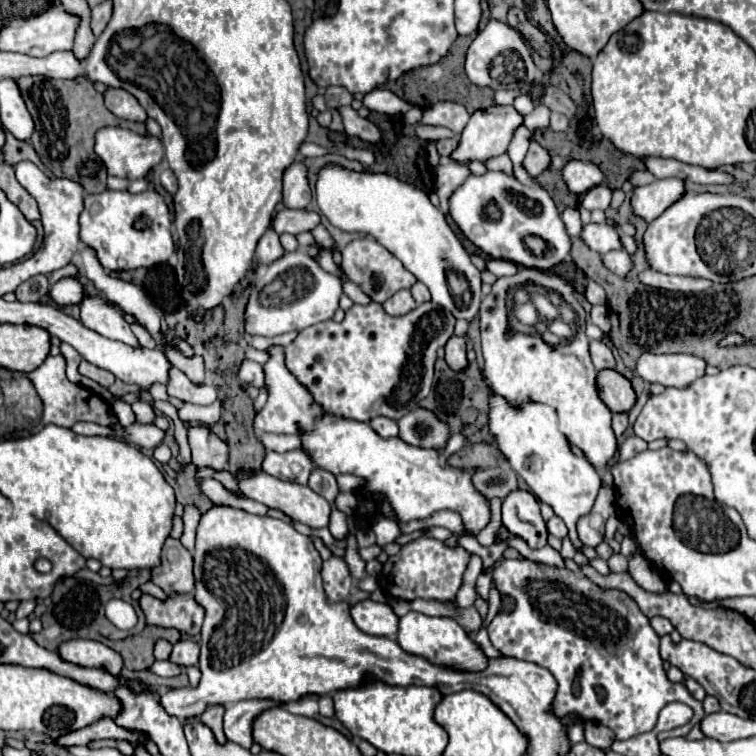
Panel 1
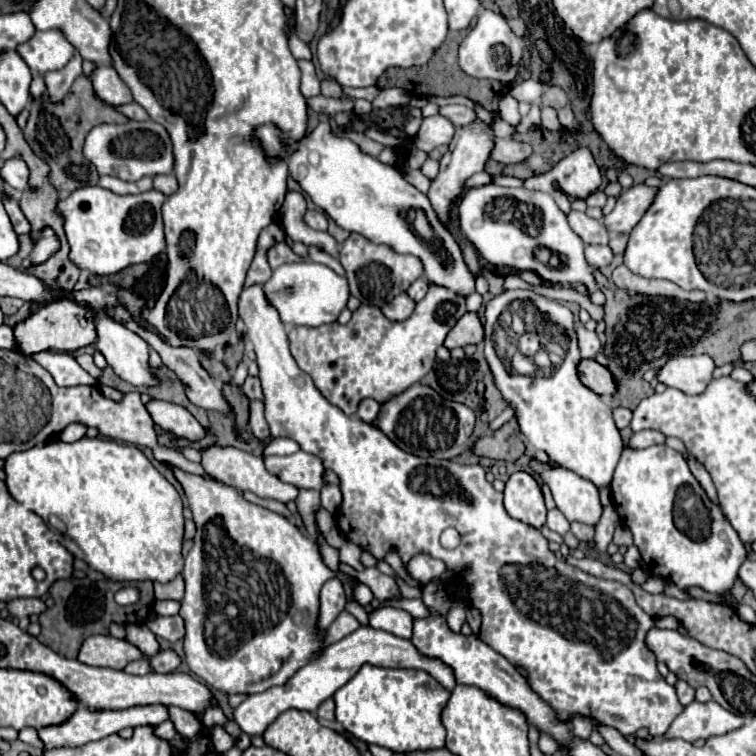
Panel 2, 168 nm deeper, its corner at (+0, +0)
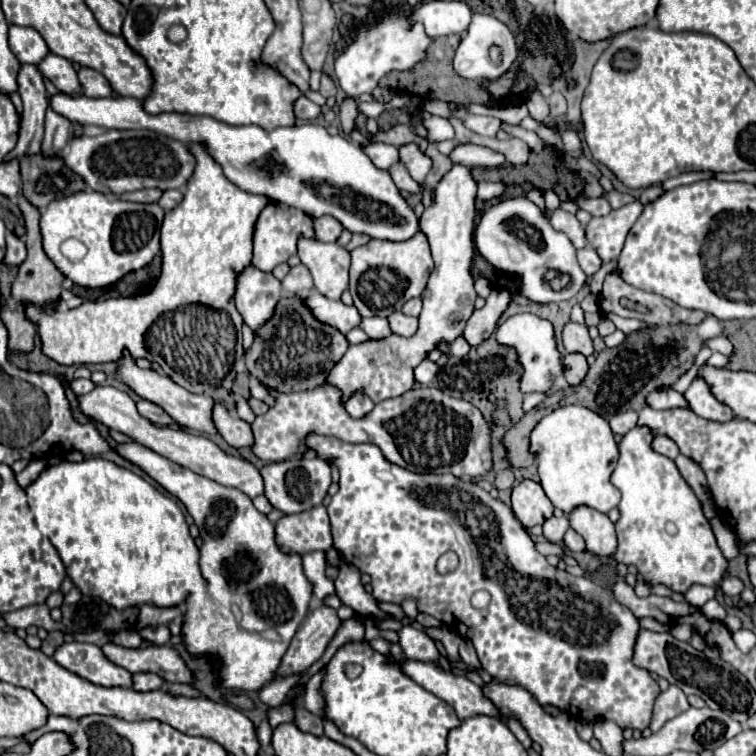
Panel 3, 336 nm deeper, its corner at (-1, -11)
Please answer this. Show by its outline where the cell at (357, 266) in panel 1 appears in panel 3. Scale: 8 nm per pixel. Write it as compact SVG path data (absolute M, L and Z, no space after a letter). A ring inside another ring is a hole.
M417 232L403 242L371 240L351 252L349 292L361 316L389 316L399 312L407 300L421 296L431 270L433 258L429 252L427 236L423 232Z

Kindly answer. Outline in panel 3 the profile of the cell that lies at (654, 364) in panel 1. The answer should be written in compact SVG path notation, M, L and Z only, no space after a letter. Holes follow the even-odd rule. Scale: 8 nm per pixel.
M695 378L683 396L691 404L691 410L697 416L705 418L705 420L725 422L725 420L733 420L735 418L735 414L733 414L733 410L729 406L725 406L725 404L721 404L721 402L717 402L713 398L709 386L701 378Z

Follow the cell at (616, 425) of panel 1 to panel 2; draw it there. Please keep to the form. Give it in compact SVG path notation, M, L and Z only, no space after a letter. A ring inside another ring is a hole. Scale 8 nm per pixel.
M624 407L614 409L614 421L616 421L616 427L618 429L628 427L630 425L630 419L632 419L632 411L630 409L624 409Z

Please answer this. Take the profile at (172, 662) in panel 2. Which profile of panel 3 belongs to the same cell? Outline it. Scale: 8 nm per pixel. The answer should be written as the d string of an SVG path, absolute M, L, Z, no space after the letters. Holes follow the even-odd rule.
M133 674L133 690L137 692L151 692L151 690L159 690L163 688L163 678L159 678L157 674Z

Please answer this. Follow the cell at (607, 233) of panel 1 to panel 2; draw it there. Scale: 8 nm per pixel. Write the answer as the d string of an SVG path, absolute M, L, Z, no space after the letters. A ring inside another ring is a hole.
M572 211L568 215L568 223L570 223L572 231L586 245L608 245L608 241L610 241L610 235L608 235L608 229L604 229L604 223L588 217L586 213Z

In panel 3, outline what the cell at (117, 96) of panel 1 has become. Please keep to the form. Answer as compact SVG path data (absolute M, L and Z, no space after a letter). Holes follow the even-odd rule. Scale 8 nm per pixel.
M79 68L77 74L79 74L79 82L83 86L85 96L91 96L91 98L115 96L115 92L111 90L111 86L105 80L105 76L101 76L101 72L97 72L93 68Z

